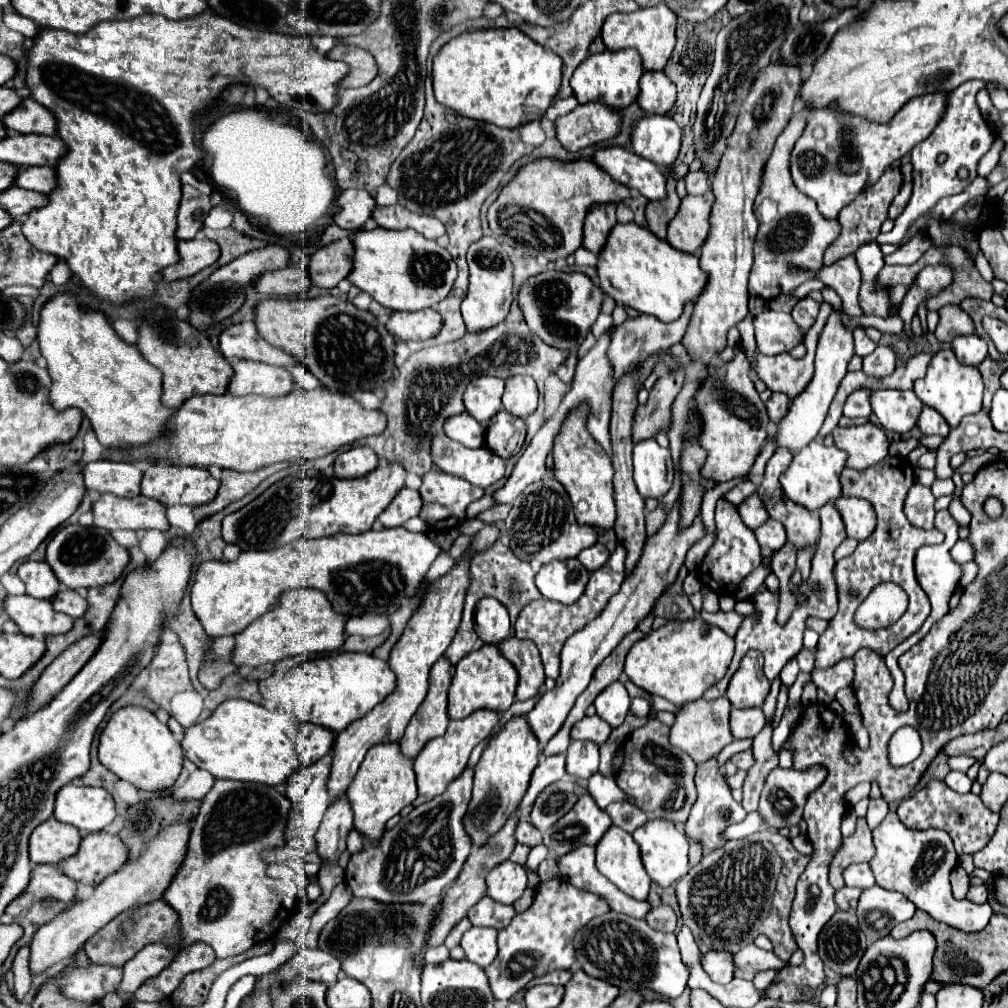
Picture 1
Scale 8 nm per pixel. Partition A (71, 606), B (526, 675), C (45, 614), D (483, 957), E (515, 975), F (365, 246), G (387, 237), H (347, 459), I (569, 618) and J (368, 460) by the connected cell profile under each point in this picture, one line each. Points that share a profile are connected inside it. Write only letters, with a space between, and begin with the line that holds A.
A
B
C
D
E
F G
H J
I

